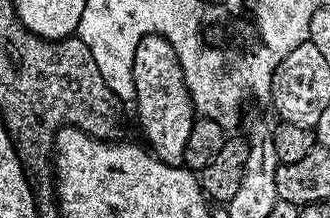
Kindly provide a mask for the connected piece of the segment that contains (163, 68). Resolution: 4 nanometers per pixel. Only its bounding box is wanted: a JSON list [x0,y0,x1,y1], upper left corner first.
[131,33,196,167]

